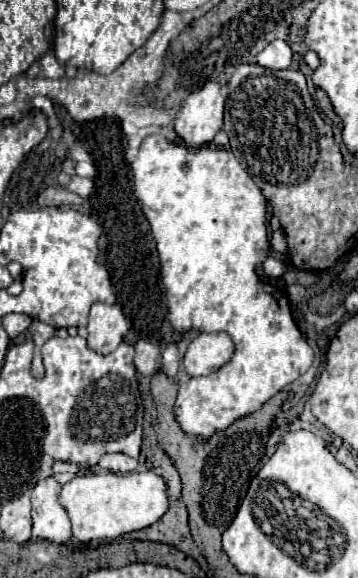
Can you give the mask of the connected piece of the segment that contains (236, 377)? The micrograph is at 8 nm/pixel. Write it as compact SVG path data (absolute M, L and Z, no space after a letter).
M151 135L143 141L131 169L135 195L153 229L167 307L171 305L171 327L181 333L189 329L223 331L235 343L233 357L221 369L205 377L191 377L179 385L173 407L175 421L187 435L207 441L215 431L227 429L233 421L260 409L269 397L295 381L301 371L307 371L313 363L313 349L293 321L287 291L263 283L255 273L257 265L269 255L267 201L229 149L217 145L187 149L167 141L163 135Z

